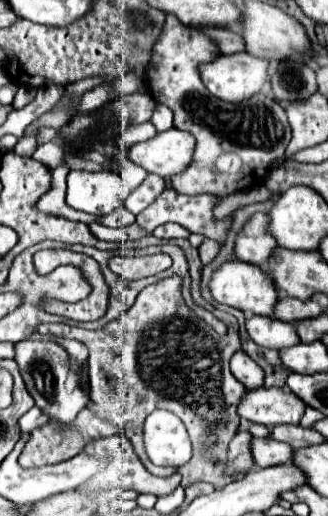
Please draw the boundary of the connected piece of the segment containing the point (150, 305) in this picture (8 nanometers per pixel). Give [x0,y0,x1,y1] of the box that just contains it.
[37,275,245,489]

